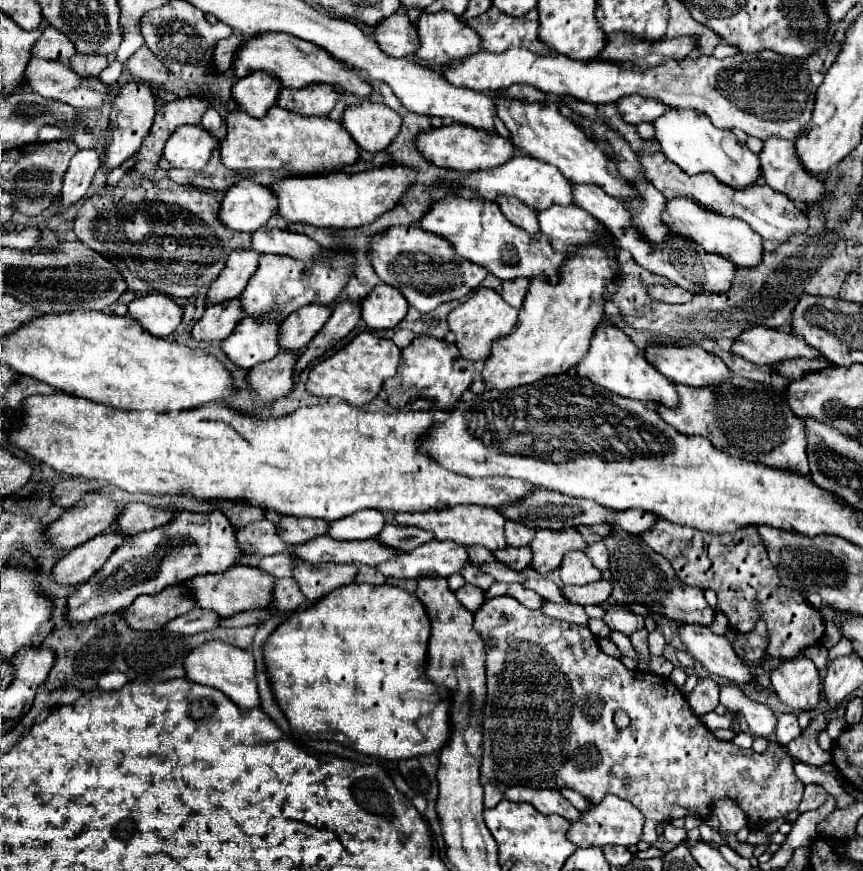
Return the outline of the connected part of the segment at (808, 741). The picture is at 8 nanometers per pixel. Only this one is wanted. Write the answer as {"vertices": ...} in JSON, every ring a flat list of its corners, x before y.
{"vertices":[[824,713,810,719,808,727,800,733,798,739,790,743,790,755,798,761,810,763,810,765,824,765,830,763,830,751,824,751,818,747,818,733,824,731,828,725,828,717]]}

